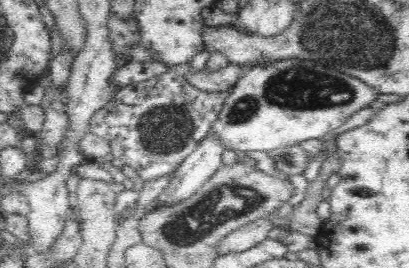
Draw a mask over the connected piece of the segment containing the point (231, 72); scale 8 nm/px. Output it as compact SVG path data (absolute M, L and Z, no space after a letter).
M233 63L227 64L221 70L204 74L203 70L197 72L188 71L183 74L185 80L190 82L193 87L201 91L221 91L225 92L233 89L237 85L237 81L243 74L241 65Z

